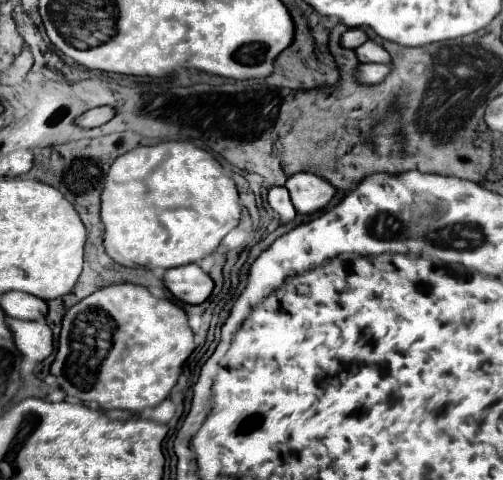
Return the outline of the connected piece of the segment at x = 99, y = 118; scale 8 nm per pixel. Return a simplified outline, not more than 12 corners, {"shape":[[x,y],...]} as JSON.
{"shape":[[96,107],[80,115],[80,127],[100,127],[114,117],[112,107]]}

